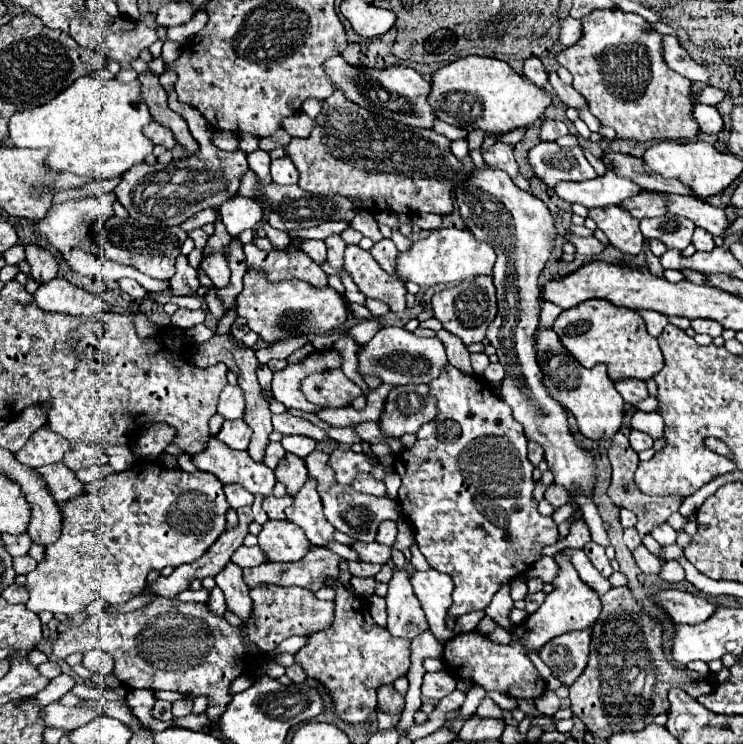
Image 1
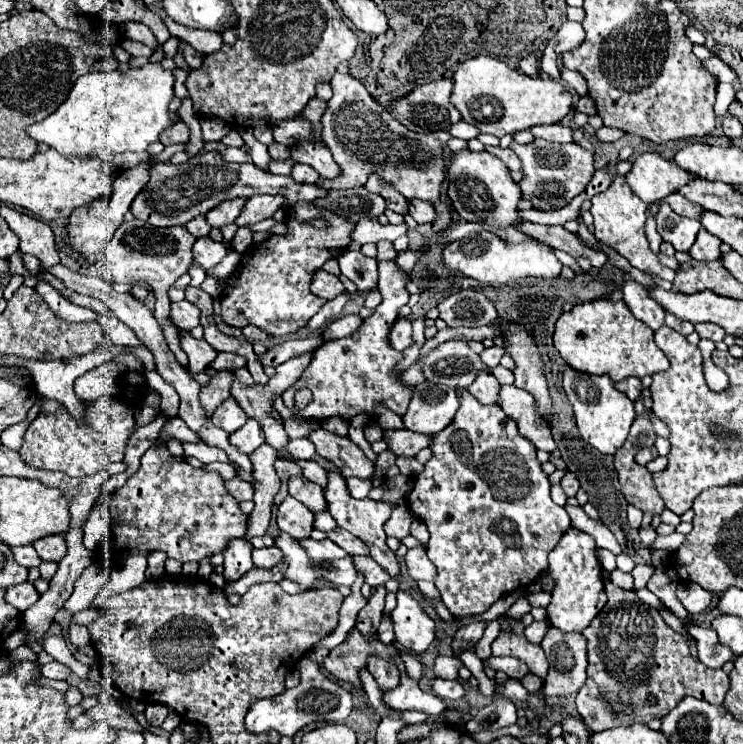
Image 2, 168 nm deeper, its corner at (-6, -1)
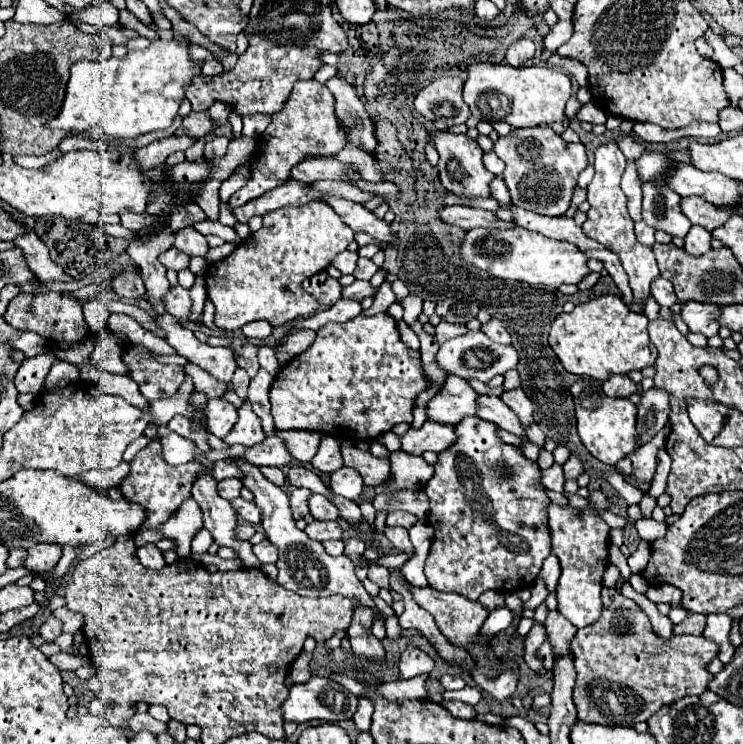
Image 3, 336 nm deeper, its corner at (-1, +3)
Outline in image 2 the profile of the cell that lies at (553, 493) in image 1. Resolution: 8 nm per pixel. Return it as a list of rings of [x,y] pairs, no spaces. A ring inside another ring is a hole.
[[[567,472],[563,476],[563,480],[561,480],[561,486],[563,486],[563,490],[565,490],[567,496],[575,496],[577,490],[579,490],[579,480],[577,480],[577,476],[573,472]]]

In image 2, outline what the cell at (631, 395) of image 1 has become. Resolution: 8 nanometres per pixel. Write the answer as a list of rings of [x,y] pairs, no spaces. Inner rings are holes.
[[[627,378],[621,380],[619,384],[615,384],[615,388],[623,394],[627,394],[631,400],[637,400],[641,396],[641,380],[639,378]]]

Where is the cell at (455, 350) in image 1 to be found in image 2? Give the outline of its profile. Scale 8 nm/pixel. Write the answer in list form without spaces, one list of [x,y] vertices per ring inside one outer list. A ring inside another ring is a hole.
[[[481,372],[477,376],[477,380],[467,390],[479,402],[485,402],[485,404],[501,404],[501,400],[499,400],[499,388],[501,388],[501,384],[497,382],[497,378],[491,372]]]

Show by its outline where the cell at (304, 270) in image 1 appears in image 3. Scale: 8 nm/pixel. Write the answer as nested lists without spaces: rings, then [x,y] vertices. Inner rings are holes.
[[[324,270],[314,274],[314,276],[310,276],[310,278],[306,278],[302,282],[302,288],[308,294],[312,294],[320,304],[326,304],[326,306],[336,304],[336,300],[340,298],[340,292],[342,292],[340,282],[330,278],[328,272],[324,272]]]

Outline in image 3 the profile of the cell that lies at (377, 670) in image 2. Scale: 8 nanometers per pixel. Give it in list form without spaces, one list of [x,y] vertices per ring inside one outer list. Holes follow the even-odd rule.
[[[356,608],[352,616],[352,624],[348,628],[348,636],[350,636],[352,652],[356,656],[372,658],[374,664],[382,664],[386,650],[382,642],[372,634],[372,618],[374,618],[372,608]]]

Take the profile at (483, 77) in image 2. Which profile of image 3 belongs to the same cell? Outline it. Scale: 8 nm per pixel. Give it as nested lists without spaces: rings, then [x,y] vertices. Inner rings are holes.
[[[476,62],[466,68],[466,82],[464,82],[464,102],[468,104],[472,116],[484,118],[490,124],[494,122],[508,122],[512,128],[532,128],[540,124],[552,124],[564,120],[564,104],[572,94],[570,78],[554,68],[512,68],[508,64],[492,64],[492,62]]]

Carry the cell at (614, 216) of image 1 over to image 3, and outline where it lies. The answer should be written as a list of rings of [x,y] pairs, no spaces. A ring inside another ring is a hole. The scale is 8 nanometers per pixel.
[[[608,142],[608,144],[602,144],[598,150],[596,150],[596,160],[594,160],[594,168],[596,168],[596,176],[592,178],[592,182],[588,184],[588,202],[590,202],[590,212],[588,212],[588,220],[584,222],[584,234],[588,238],[594,238],[598,240],[600,244],[606,244],[606,248],[614,250],[620,260],[622,260],[622,266],[630,278],[630,288],[634,290],[634,296],[636,298],[646,298],[650,294],[650,282],[654,278],[660,276],[660,270],[658,270],[658,264],[656,264],[656,258],[654,258],[654,252],[652,248],[648,246],[642,246],[638,240],[636,240],[636,234],[634,234],[634,220],[630,218],[628,214],[628,206],[626,206],[626,194],[622,192],[620,188],[620,178],[626,170],[626,158],[624,154],[620,152],[618,144],[614,142]]]

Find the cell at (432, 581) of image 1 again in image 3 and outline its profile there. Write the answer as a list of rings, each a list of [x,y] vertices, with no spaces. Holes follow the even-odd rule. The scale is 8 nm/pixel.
[[[386,526],[384,534],[386,534],[386,538],[392,542],[392,546],[394,546],[396,550],[408,554],[410,558],[414,556],[414,546],[412,546],[412,542],[410,542],[410,538],[408,538],[408,530],[406,530],[406,528],[388,528],[388,526]]]

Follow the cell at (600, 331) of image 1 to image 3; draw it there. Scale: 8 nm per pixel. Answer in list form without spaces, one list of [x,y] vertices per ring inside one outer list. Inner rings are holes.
[[[608,294],[578,304],[568,314],[558,314],[552,322],[548,342],[568,372],[604,382],[610,374],[628,374],[654,366],[658,352],[648,340],[646,324],[648,318],[644,314],[630,312],[620,296]]]

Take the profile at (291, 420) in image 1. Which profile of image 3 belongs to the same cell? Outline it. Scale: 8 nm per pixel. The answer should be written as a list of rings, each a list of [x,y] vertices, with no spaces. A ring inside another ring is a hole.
[[[340,440],[340,454],[344,460],[344,466],[350,466],[360,472],[364,478],[364,484],[378,486],[382,484],[390,474],[390,462],[384,458],[376,458],[370,452],[358,450],[350,440]]]

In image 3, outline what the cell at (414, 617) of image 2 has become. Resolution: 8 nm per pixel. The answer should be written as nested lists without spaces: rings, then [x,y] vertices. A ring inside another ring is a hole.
[[[408,644],[400,656],[400,678],[412,678],[416,674],[430,672],[432,668],[434,660],[414,644]]]

